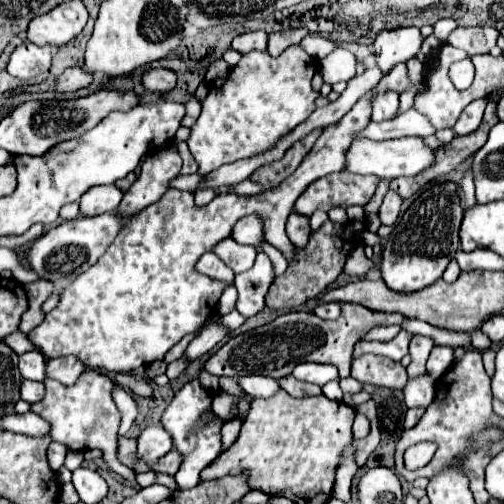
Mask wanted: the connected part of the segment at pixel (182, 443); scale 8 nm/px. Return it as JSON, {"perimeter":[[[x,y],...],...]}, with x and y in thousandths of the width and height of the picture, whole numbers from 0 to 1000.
{"perimeter":[[[383,752],[351,776],[351,784],[323,819],[319,831],[323,847],[339,859],[347,891],[363,899],[363,923],[347,938],[355,974],[383,970],[395,958],[395,938],[438,899],[438,839],[431,831],[419,835],[403,831],[403,823],[419,812],[419,792],[423,792],[419,780],[395,760],[395,752]]]}

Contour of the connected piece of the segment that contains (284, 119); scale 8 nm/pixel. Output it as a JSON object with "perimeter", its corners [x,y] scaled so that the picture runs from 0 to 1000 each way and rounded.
{"perimeter":[[[581,89],[554,113],[538,113],[522,101],[494,101],[446,157],[423,161],[371,280],[395,323],[395,343],[415,347],[446,323],[502,312],[601,244],[625,216],[629,185],[617,177],[625,141],[629,121],[593,89]]]}

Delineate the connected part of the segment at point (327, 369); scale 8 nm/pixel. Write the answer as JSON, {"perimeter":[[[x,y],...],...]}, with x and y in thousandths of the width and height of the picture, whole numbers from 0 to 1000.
{"perimeter":[[[623,718],[593,720],[585,732],[581,732],[581,744],[593,752],[593,756],[613,756],[613,760],[625,760],[633,768],[641,768],[645,760],[653,756],[665,756],[673,752],[671,734],[657,722],[629,722]]]}

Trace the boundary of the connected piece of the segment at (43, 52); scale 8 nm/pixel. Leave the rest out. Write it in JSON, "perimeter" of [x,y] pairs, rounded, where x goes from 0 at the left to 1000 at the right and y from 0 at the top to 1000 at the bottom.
{"perimeter":[[[50,81],[42,93],[34,93],[22,105],[14,141],[46,161],[58,161],[73,149],[85,149],[101,133],[101,113],[105,113],[105,93],[101,89],[69,89],[62,81]]]}

